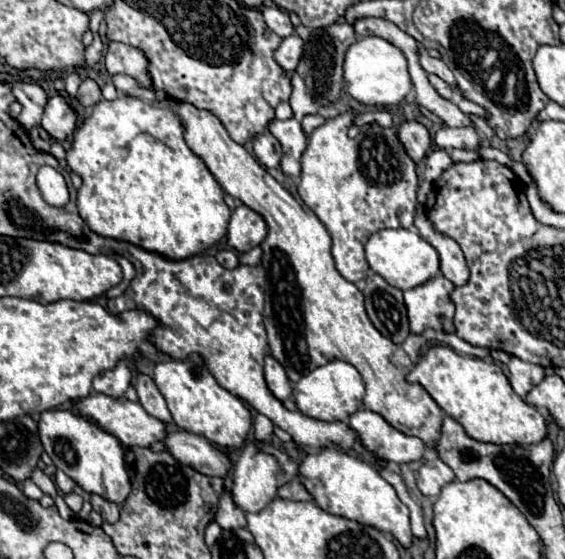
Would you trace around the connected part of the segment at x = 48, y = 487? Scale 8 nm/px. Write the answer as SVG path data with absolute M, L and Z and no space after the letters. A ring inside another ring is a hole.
M35 467L33 469L33 473L31 473L31 479L45 491L45 493L53 493L53 481L51 481L51 477L47 477L39 467Z

